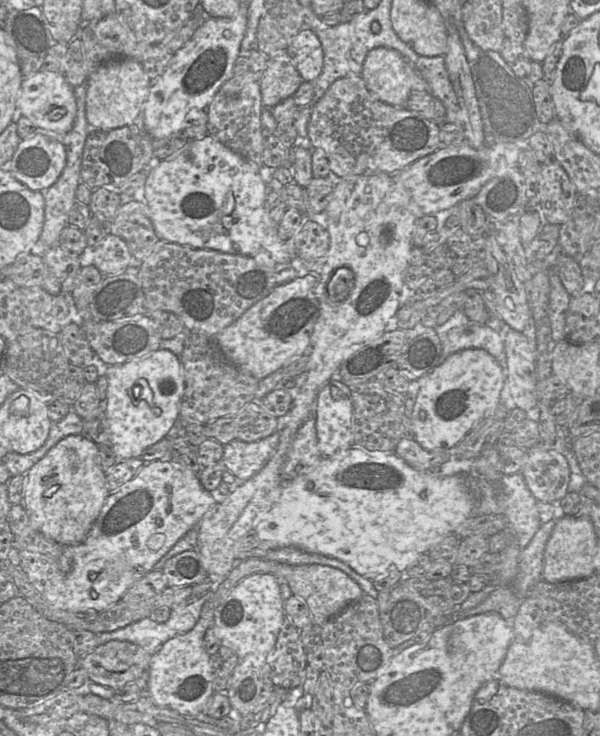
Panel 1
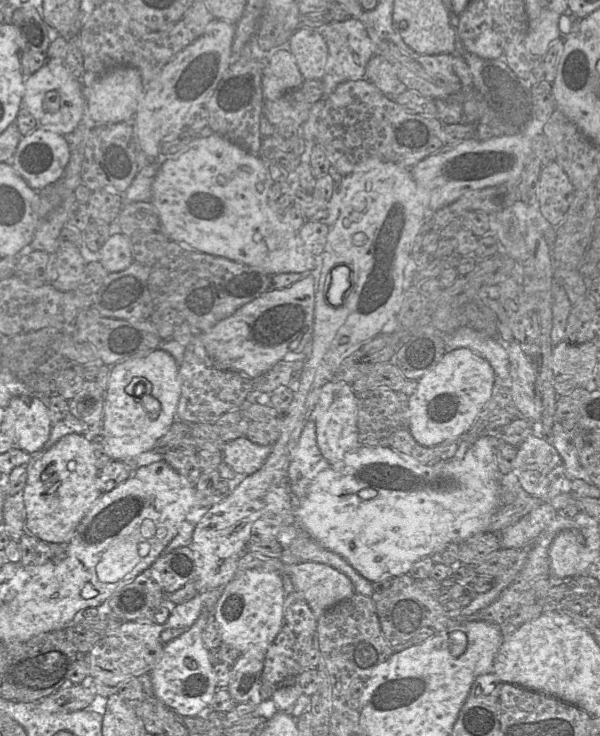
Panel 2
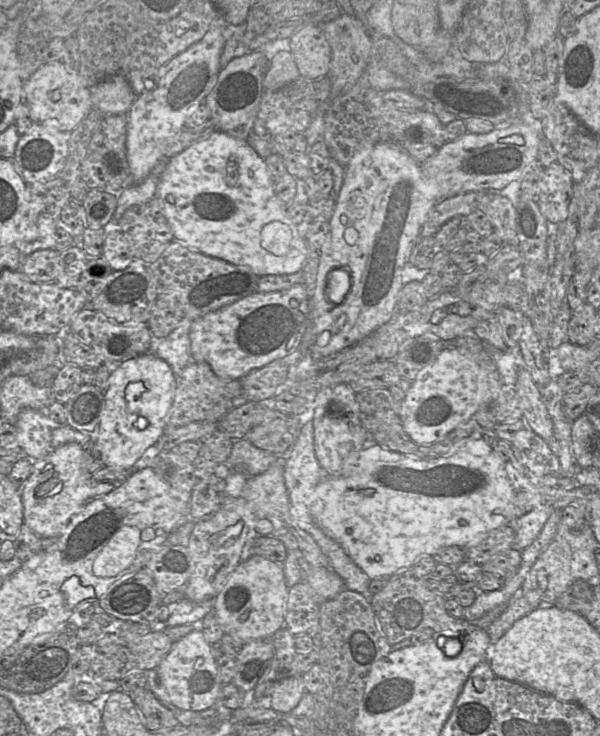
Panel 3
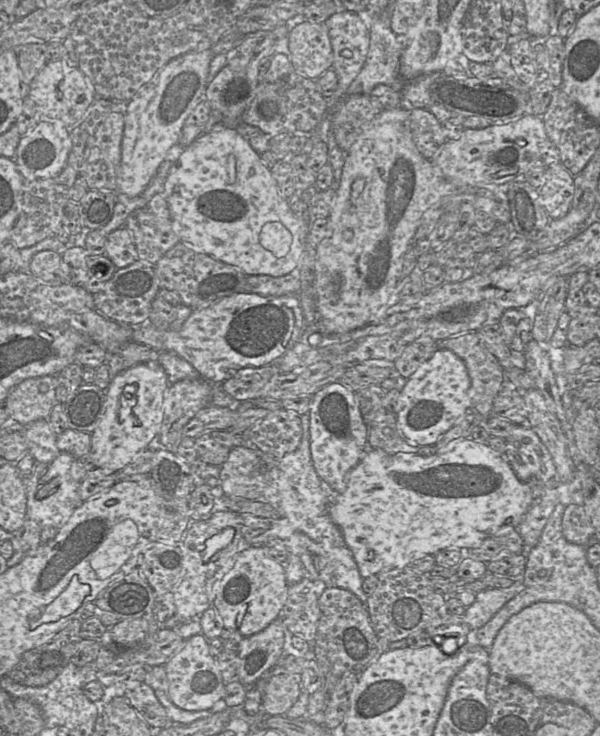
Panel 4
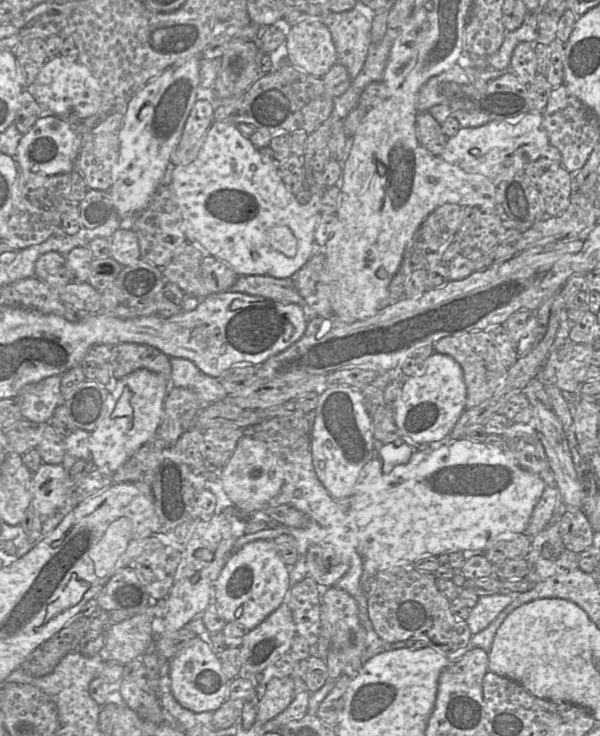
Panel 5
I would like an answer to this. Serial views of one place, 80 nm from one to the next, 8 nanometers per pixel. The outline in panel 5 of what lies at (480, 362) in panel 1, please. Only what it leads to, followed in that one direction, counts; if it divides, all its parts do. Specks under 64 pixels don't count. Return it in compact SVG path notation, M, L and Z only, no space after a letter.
M434 352L415 375L402 383L393 409L395 423L402 435L415 443L445 440L466 410L466 396L461 365L449 355Z

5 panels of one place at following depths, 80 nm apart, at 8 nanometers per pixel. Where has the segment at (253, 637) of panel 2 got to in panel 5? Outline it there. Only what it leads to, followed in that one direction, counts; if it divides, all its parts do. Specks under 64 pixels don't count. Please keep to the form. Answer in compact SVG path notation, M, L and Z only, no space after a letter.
M255 540L228 557L215 581L214 603L226 623L233 622L247 631L286 602L290 587L289 567L277 553L274 541Z

